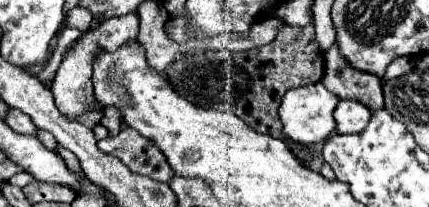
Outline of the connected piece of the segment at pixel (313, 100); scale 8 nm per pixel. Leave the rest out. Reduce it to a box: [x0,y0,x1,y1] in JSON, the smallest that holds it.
[280,83,338,147]

